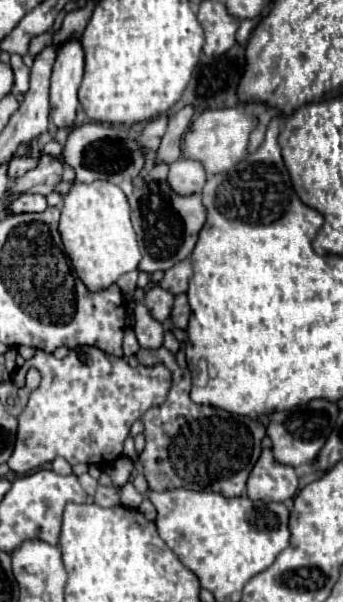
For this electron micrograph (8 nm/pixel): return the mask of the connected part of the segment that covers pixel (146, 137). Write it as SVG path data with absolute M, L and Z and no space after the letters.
M166 114L150 120L150 122L146 124L142 136L140 136L140 144L146 146L146 148L150 148L150 150L158 150L160 140L162 140L162 136L164 136L164 132L166 132L166 126L168 126L168 116L166 116Z

